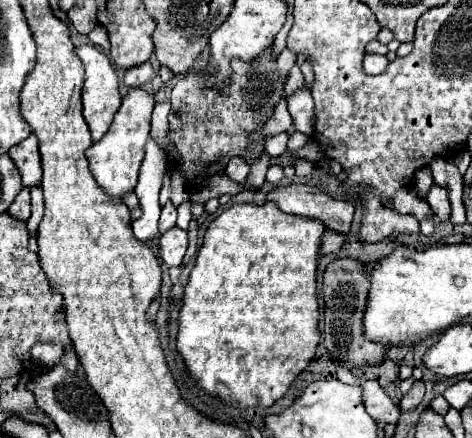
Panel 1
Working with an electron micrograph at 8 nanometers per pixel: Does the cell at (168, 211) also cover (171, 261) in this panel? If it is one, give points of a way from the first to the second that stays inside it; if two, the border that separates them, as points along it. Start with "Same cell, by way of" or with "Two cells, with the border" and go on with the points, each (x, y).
Two cells, with the border (161, 234), (165, 233), (168, 229), (171, 229), (172, 227), (176, 226)

